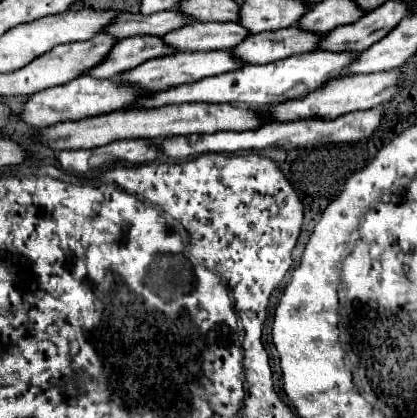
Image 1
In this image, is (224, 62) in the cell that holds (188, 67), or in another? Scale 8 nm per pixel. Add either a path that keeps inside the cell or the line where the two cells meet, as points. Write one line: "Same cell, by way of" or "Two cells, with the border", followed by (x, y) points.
Same cell, by way of (206, 67)

